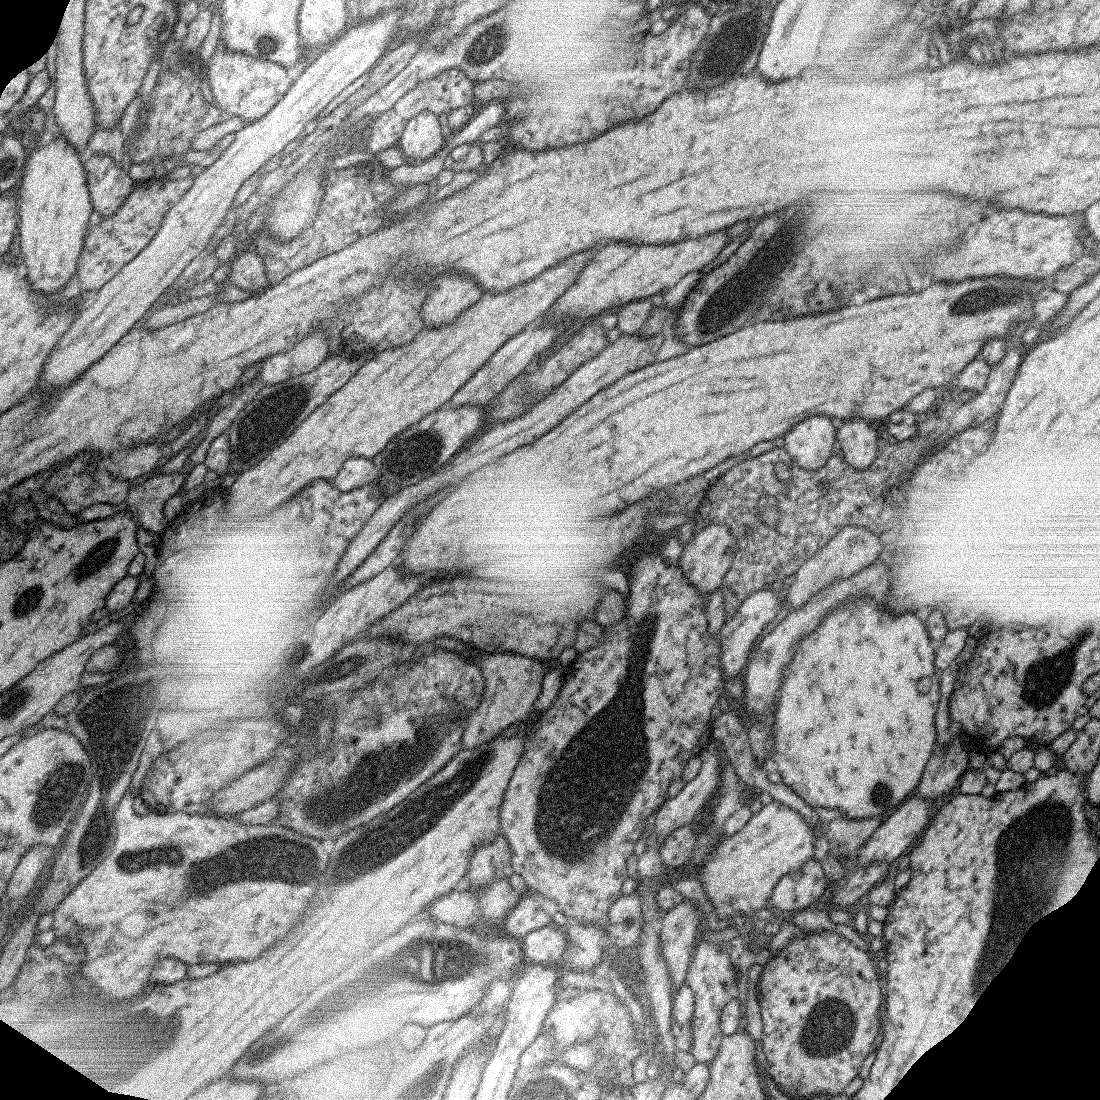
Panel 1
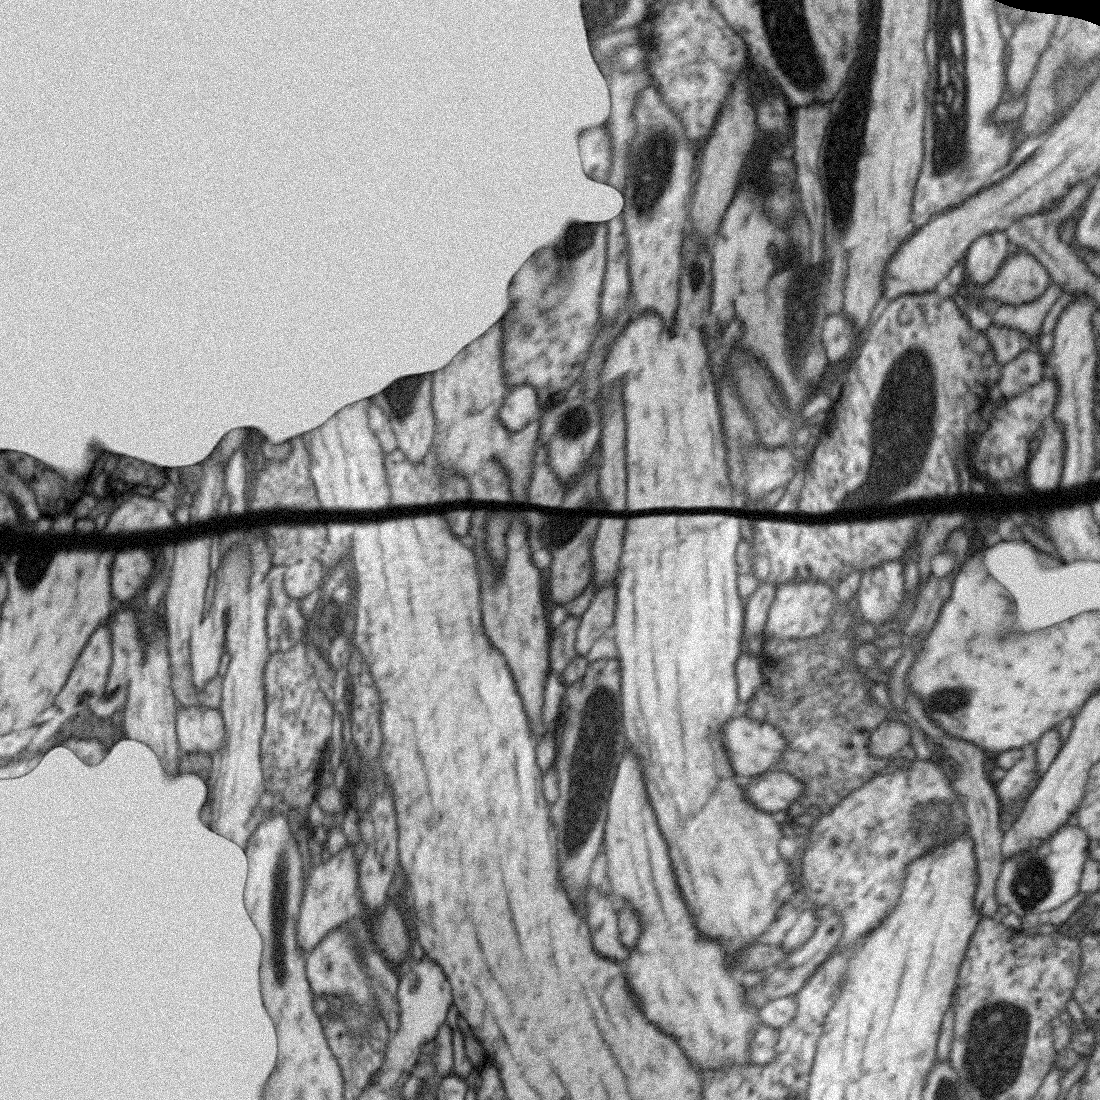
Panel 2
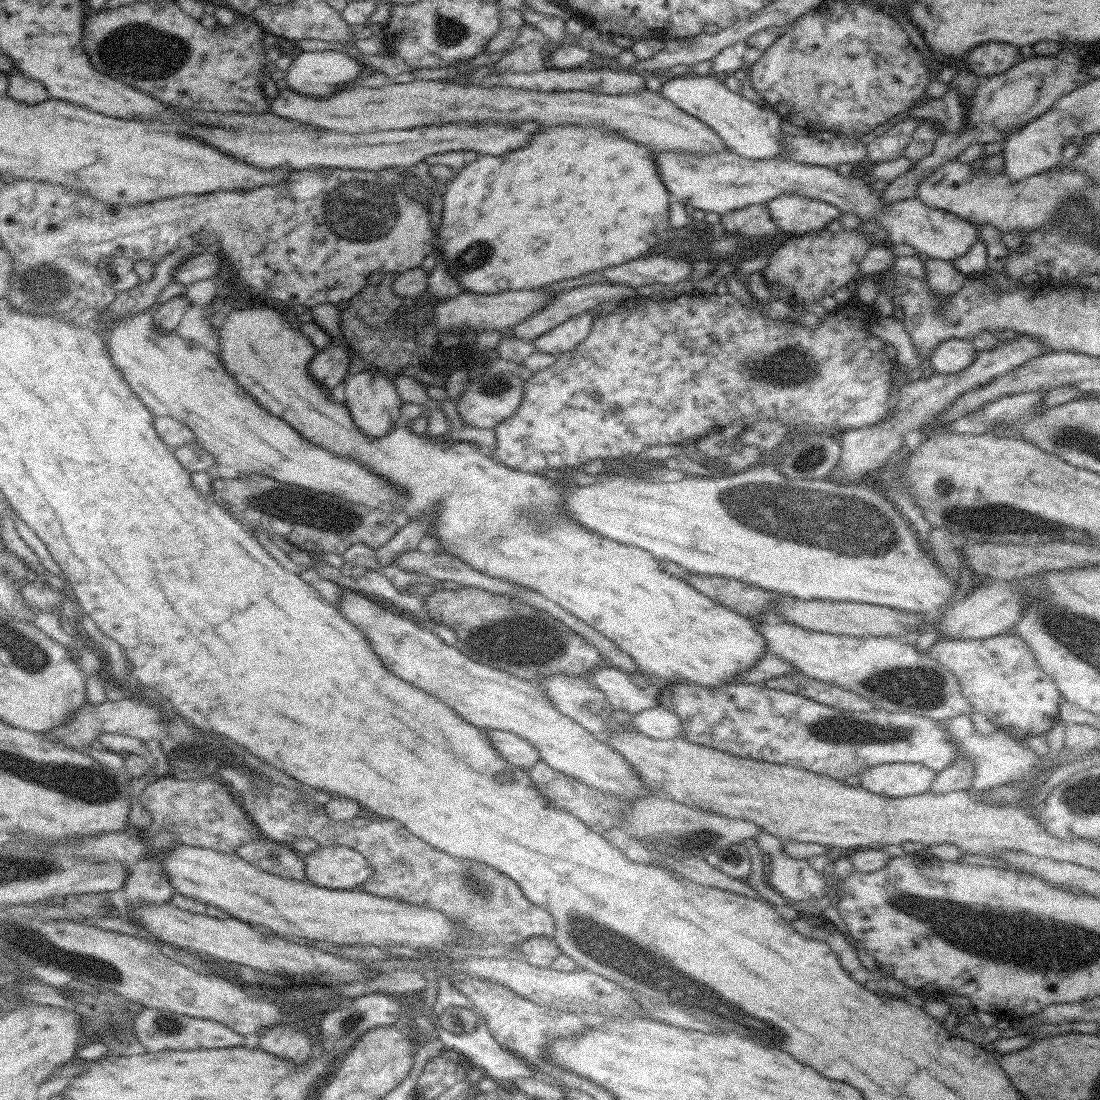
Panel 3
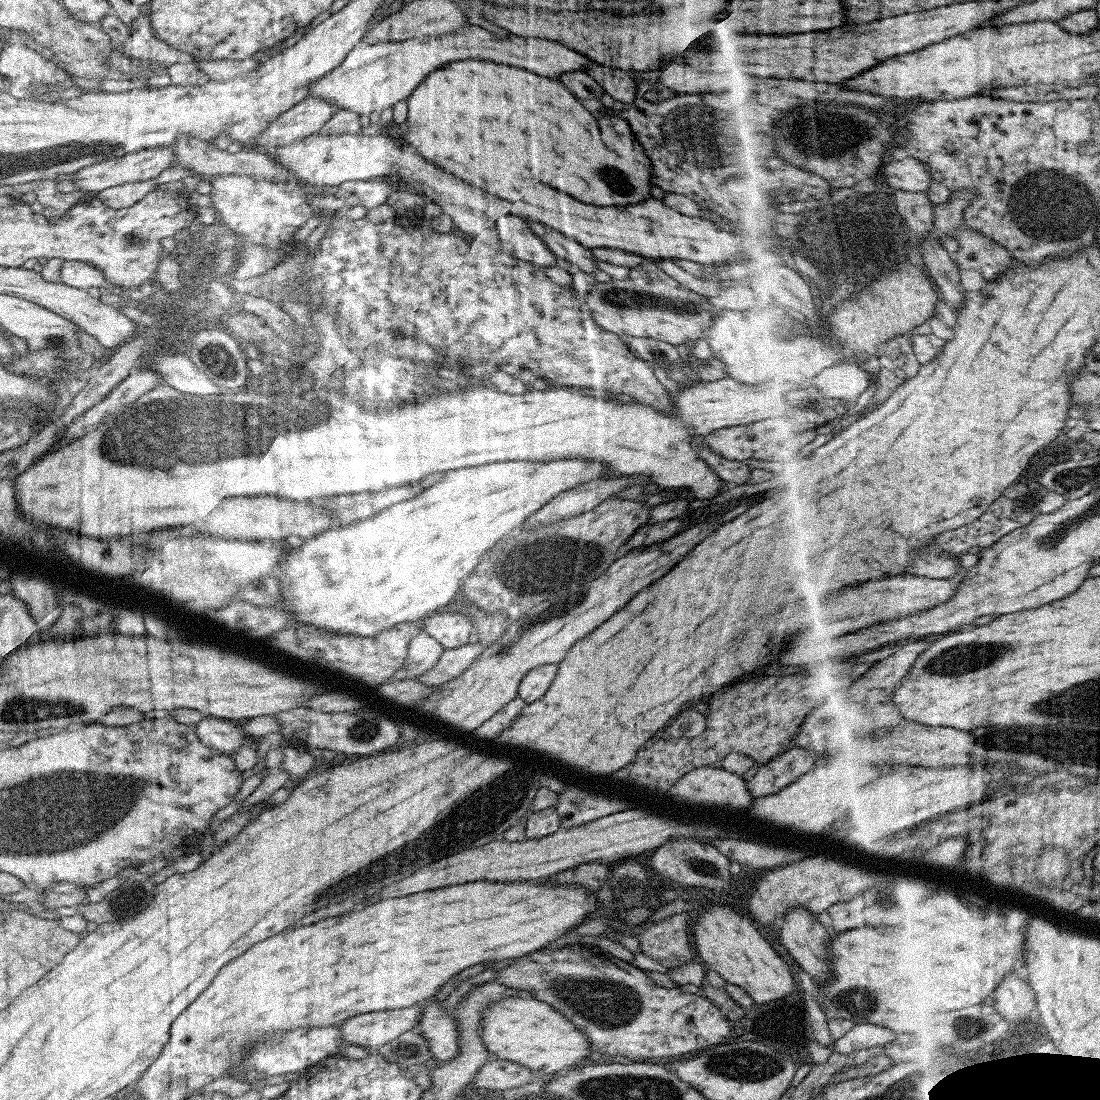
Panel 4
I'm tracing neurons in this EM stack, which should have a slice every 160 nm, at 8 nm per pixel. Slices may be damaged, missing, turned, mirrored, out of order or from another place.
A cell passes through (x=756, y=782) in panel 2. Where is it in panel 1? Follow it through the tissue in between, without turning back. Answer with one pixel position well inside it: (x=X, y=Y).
(x=857, y=442)

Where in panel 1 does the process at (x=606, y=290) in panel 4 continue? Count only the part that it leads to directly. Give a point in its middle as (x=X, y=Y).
(x=705, y=561)

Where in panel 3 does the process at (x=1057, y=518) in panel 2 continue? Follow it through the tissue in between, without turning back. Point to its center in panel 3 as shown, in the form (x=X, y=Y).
(x=644, y=116)

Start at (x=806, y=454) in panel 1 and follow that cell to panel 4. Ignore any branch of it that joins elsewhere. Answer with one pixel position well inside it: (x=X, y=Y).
(x=738, y=340)

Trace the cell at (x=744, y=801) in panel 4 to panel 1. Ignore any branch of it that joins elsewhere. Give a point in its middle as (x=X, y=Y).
(x=421, y=139)

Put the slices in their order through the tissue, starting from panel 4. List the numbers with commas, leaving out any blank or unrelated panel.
4, 3, 2, 1

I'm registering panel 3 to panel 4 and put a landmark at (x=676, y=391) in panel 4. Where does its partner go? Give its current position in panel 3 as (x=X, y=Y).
(x=438, y=483)

